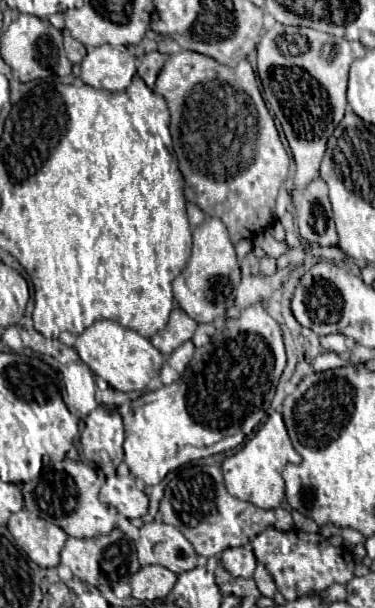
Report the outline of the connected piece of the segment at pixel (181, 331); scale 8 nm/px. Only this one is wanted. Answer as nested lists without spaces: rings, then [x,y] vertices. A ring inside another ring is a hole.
[[[175,304],[171,318],[167,322],[167,326],[159,332],[155,332],[151,336],[151,342],[157,350],[161,350],[161,354],[169,356],[175,348],[179,348],[183,342],[191,340],[193,332],[197,328],[197,322],[193,322],[193,318],[189,318],[185,314],[185,310],[181,310],[181,306]]]

